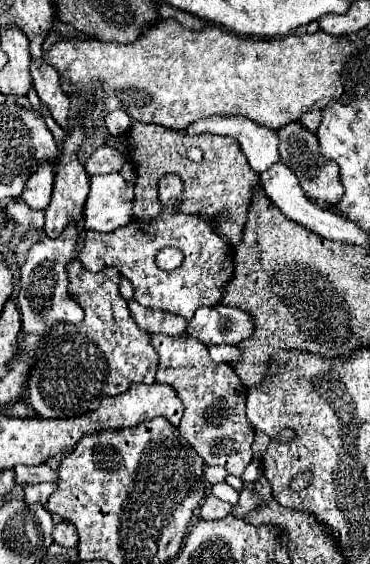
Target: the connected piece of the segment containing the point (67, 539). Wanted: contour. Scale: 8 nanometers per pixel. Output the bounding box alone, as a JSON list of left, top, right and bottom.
[53,521,77,547]

